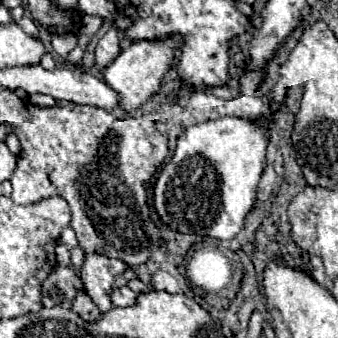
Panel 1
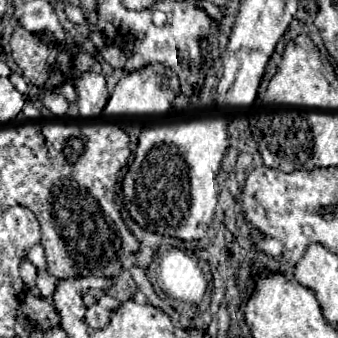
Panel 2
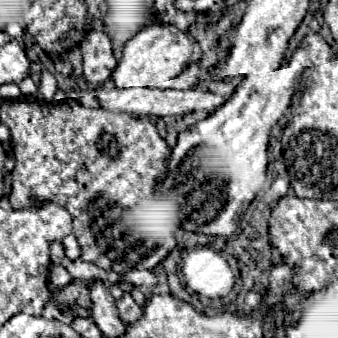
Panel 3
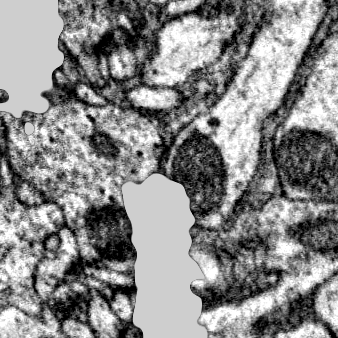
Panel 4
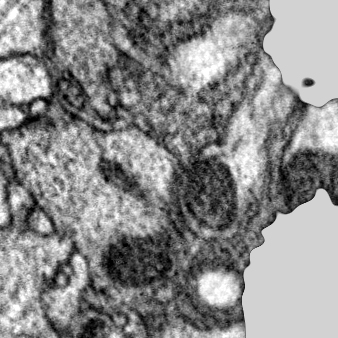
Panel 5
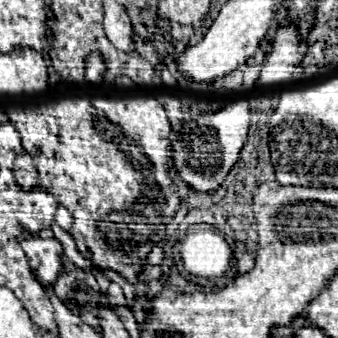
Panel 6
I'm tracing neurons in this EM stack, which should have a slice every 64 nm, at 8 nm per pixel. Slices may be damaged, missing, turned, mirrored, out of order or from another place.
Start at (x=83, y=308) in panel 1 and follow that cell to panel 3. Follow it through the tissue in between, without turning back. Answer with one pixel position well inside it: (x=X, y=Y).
(x=87, y=330)

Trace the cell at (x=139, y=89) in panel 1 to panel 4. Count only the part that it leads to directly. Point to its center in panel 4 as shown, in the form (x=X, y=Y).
(x=186, y=45)

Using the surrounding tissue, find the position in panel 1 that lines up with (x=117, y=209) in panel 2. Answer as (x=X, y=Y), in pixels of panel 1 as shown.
(x=154, y=207)

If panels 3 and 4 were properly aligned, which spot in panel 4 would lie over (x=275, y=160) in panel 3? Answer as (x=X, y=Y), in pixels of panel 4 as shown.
(x=268, y=158)

